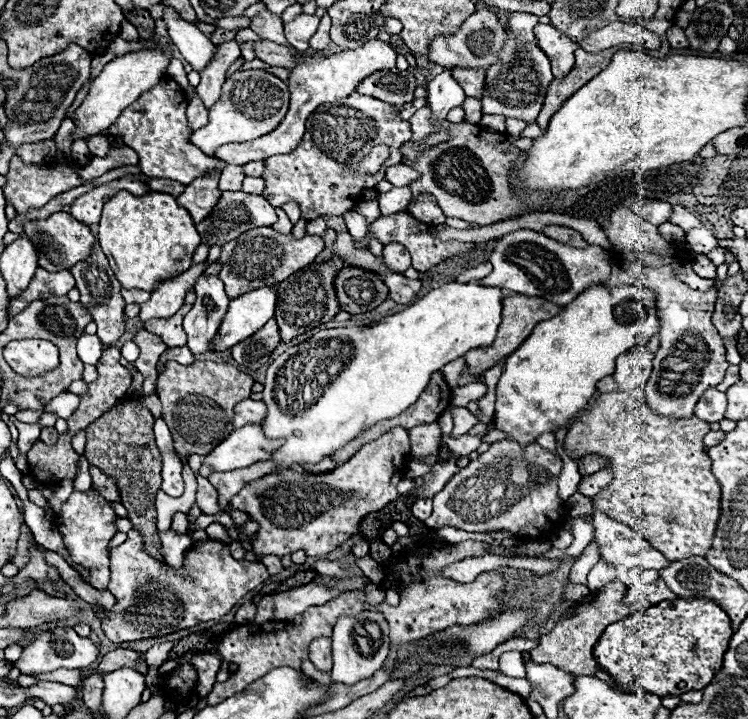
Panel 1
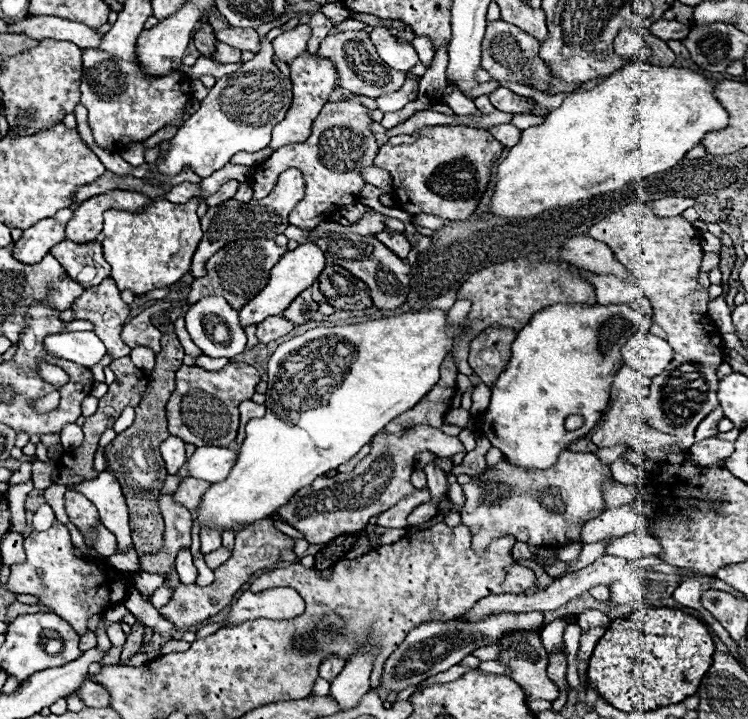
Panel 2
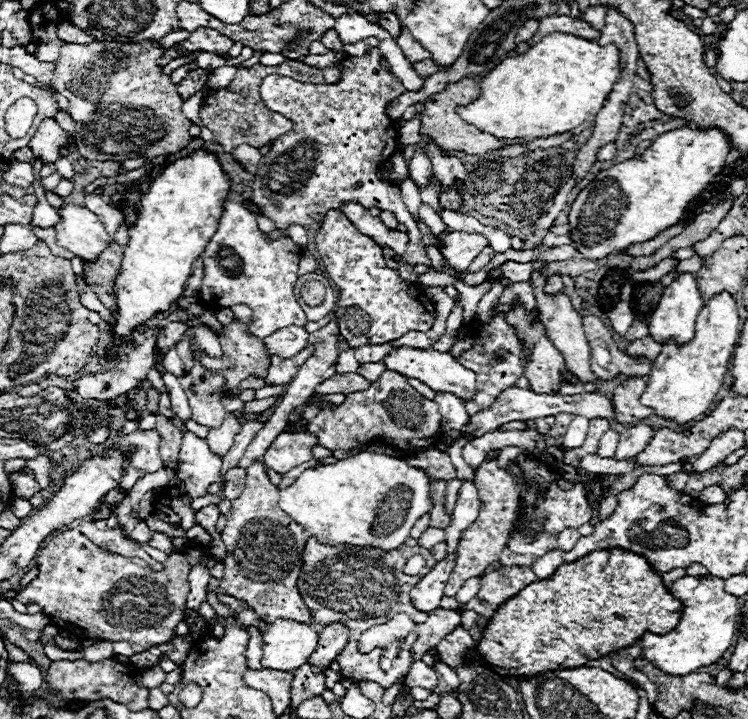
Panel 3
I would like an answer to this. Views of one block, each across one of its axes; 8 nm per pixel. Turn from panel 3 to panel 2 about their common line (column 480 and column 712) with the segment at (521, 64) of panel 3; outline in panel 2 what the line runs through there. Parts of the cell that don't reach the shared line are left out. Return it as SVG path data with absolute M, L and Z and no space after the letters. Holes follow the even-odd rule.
M634 60L594 88L568 94L562 106L546 116L544 124L522 130L520 142L498 166L498 182L490 200L490 212L504 218L528 218L672 168L688 150L700 144L706 132L728 126L728 112L714 98L714 86L716 80L690 68L652 66Z

